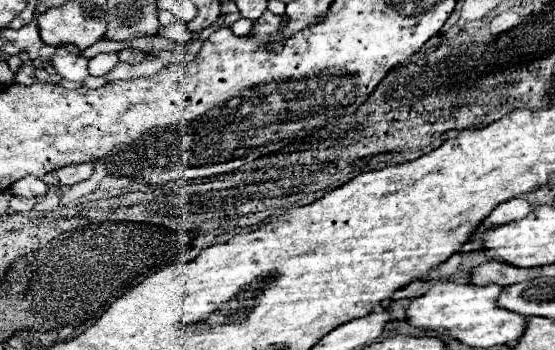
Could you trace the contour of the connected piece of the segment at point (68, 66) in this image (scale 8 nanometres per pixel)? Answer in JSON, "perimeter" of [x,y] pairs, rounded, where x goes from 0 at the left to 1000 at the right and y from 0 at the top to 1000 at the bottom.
{"perimeter":[[[108,131],[101,154],[94,160],[94,183],[105,200],[105,211],[119,229],[151,229],[159,217],[159,171],[144,154],[123,149],[123,137]]]}

